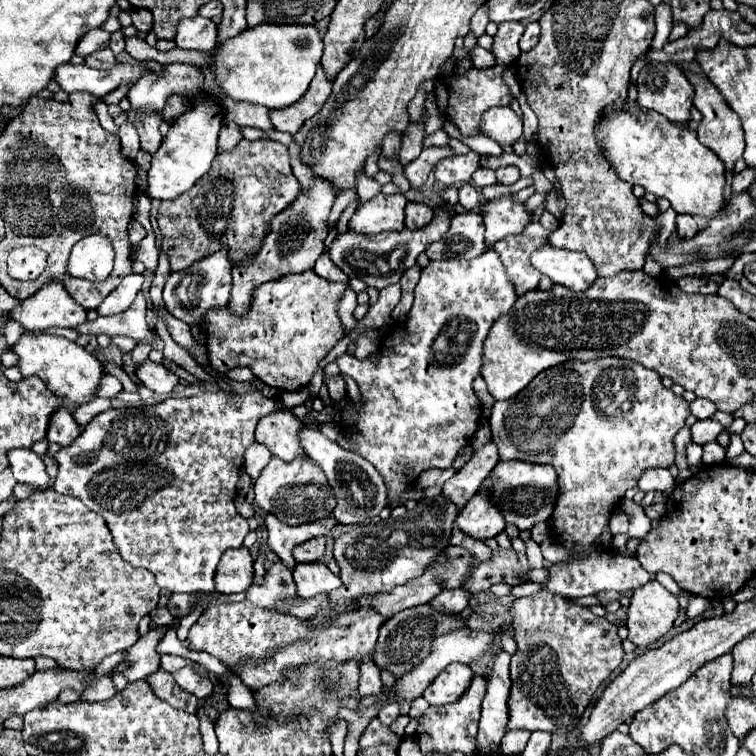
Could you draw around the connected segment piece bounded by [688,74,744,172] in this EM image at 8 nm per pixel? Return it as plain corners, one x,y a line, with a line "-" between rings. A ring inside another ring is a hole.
688,74
688,80
692,82
696,96
694,96
694,106
702,112
702,122
698,126
698,140
708,146
726,166
726,170
730,172
736,164
736,160
742,156
744,152
744,132
740,128
740,120
738,116
724,104
724,98
720,96
720,92
702,76
694,76

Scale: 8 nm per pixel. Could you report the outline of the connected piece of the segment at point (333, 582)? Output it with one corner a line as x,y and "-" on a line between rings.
322,562
312,564
296,564
294,582
302,598
312,598
322,592
332,592
342,586
342,580
330,572
330,568

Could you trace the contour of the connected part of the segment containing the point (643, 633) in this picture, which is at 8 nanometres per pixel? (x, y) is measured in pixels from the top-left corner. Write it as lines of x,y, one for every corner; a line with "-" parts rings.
650,580
632,594
628,608
628,640
636,646
648,646
662,638
678,616
678,600
660,582

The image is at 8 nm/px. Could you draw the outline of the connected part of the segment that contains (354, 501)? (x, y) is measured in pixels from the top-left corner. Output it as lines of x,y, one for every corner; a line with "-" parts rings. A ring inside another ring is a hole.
302,428
300,432
304,450
308,452
308,456
324,470
326,478
328,478
328,486
334,492
336,498
336,508
334,508
334,518
340,524
350,524
350,526
358,526
364,520
376,518
382,508
386,506
386,486
382,476
376,472
376,468
364,460
362,456
340,448
336,442
330,442
328,438
322,436
320,430
308,430

